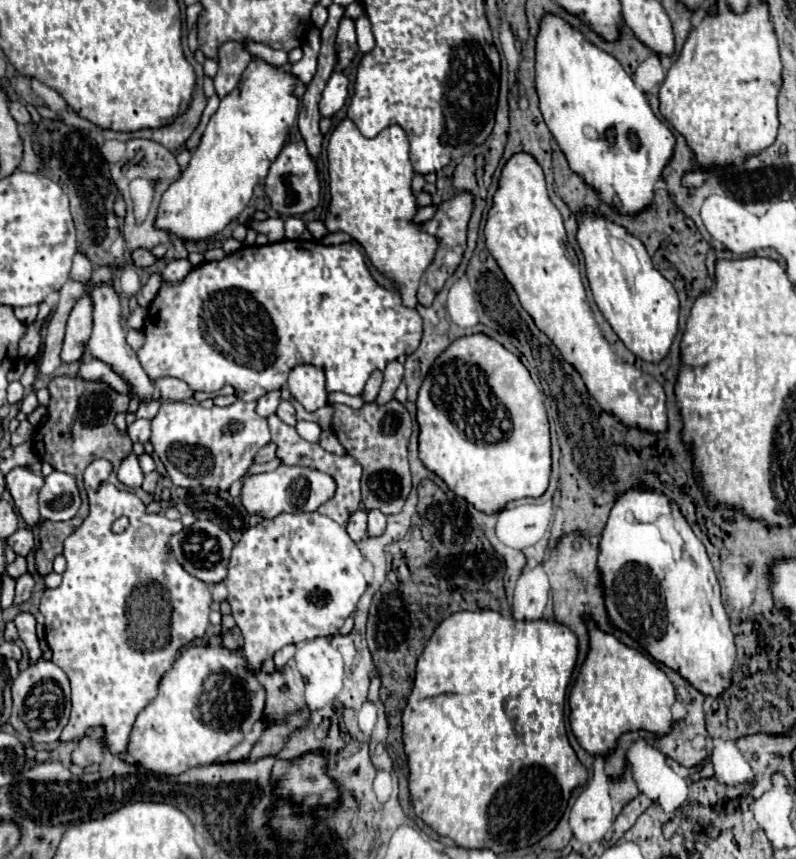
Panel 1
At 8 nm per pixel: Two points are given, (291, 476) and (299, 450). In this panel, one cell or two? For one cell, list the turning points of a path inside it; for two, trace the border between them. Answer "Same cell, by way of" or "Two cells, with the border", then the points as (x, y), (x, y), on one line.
Two cells, with the border (282, 464), (316, 469), (316, 471), (328, 474), (335, 480), (336, 492), (328, 501), (320, 505), (317, 511)

